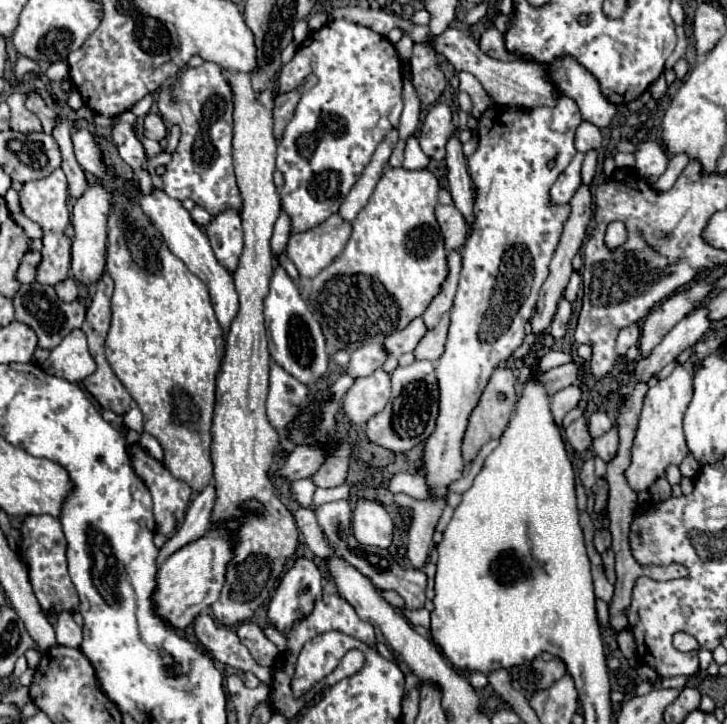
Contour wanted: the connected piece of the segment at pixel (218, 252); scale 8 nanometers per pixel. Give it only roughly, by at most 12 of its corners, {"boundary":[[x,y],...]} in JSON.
{"boundary":[[228,209],[206,235],[218,263],[234,273],[242,253],[242,223]]}

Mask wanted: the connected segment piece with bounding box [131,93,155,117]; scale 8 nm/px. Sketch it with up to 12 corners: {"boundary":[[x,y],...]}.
{"boundary":[[151,93],[136,103],[131,111],[137,117],[150,112],[155,102],[155,93]]}

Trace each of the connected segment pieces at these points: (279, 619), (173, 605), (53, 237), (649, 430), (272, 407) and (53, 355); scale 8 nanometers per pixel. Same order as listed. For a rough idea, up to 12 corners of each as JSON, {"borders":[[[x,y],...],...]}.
{"borders":[[[302,557],[284,573],[268,623],[288,635],[322,599],[322,573]],[[212,527],[158,567],[154,613],[184,631],[224,585],[234,539]],[[62,169],[18,191],[22,213],[42,221],[36,281],[68,277],[68,183]],[[692,375],[650,387],[626,481],[648,491],[688,455],[682,417]],[[270,365],[268,419],[278,433],[308,403],[308,387]],[[76,329],[50,351],[48,375],[80,383],[96,371]]]}

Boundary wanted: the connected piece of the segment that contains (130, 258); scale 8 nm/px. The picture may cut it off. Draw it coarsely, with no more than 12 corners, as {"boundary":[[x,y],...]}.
{"boundary":[[110,199],[106,359],[200,493],[224,335],[140,203]]}

